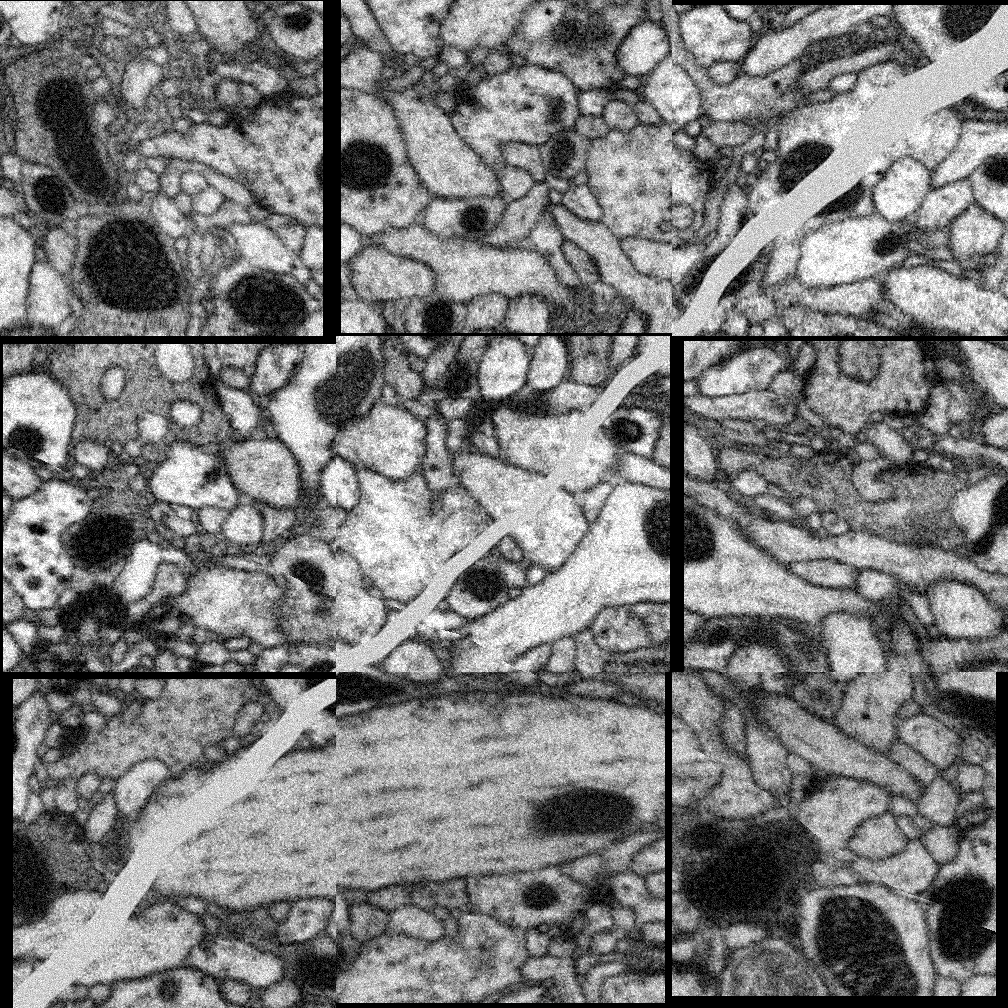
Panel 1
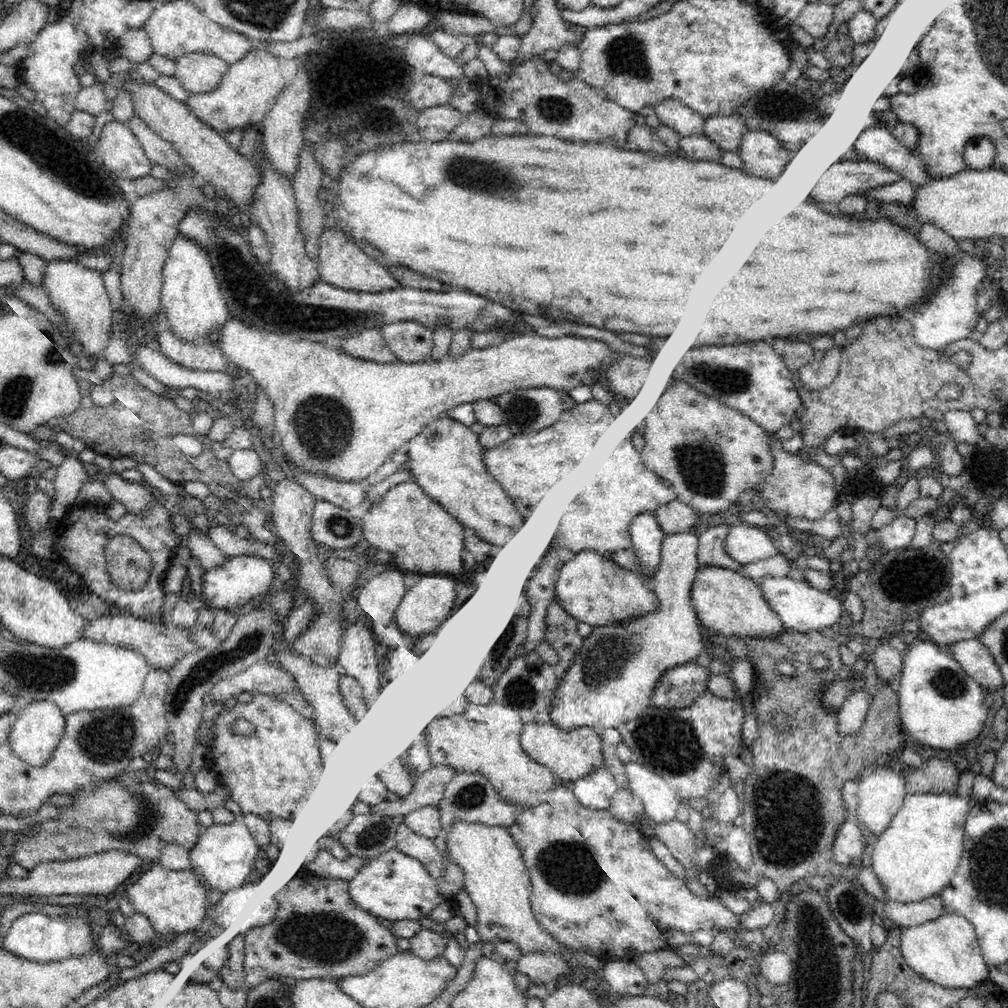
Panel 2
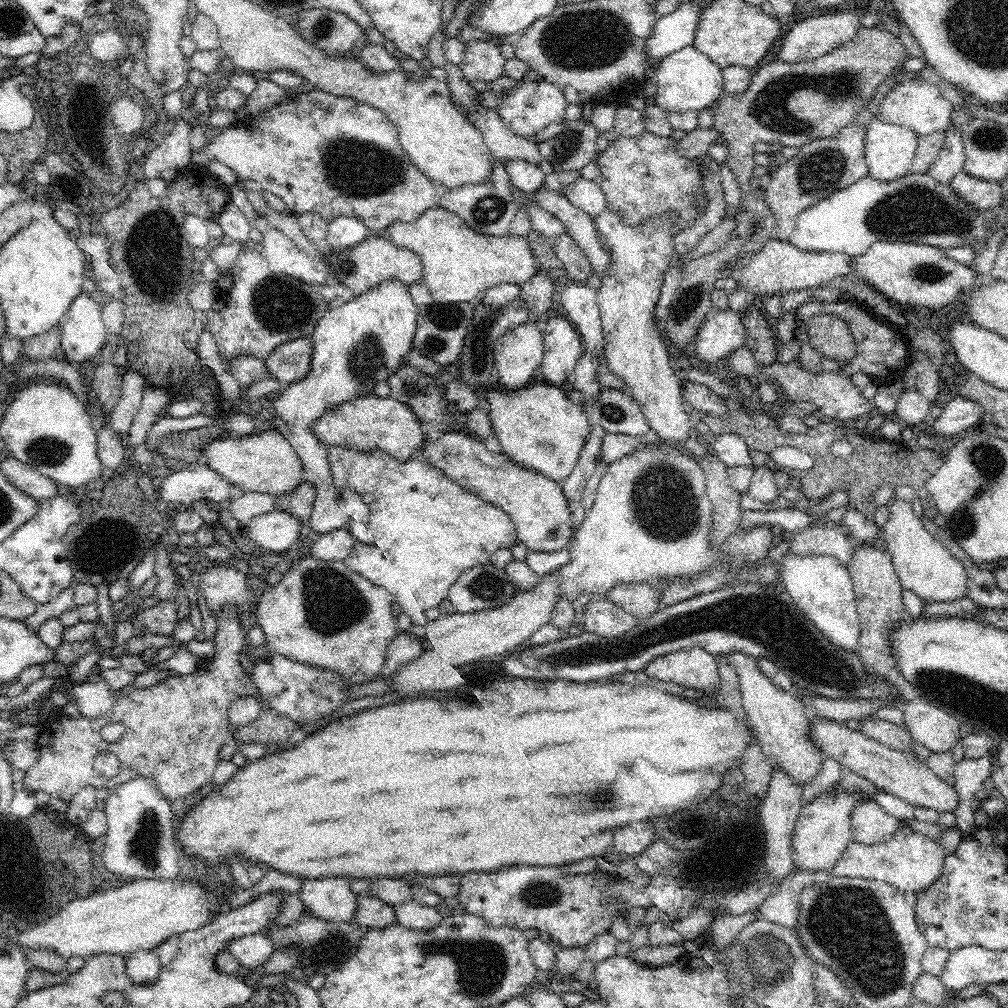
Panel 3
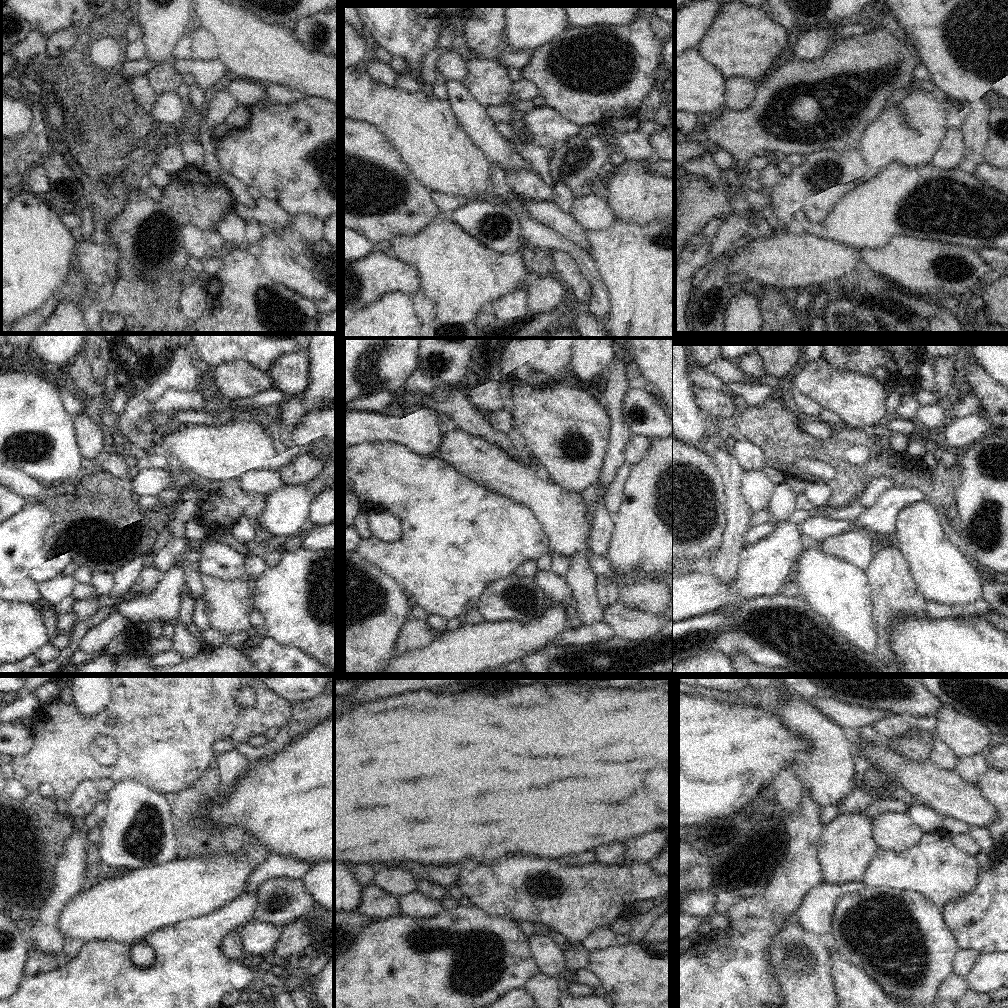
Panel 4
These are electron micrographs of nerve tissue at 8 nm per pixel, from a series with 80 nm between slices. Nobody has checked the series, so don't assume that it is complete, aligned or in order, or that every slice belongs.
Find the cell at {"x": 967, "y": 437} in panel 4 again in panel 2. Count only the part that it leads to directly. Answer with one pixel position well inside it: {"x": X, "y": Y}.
{"x": 12, "y": 462}

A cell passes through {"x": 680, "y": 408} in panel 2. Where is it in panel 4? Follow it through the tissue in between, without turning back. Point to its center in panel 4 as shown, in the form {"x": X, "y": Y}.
{"x": 350, "y": 614}

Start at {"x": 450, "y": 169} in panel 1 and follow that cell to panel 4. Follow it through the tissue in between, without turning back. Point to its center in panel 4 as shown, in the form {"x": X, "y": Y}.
{"x": 440, "y": 155}

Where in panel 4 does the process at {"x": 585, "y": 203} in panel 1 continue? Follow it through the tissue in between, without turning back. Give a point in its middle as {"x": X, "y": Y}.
{"x": 593, "y": 214}

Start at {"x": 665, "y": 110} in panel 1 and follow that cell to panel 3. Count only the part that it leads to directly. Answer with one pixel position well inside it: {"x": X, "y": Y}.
{"x": 688, "y": 82}

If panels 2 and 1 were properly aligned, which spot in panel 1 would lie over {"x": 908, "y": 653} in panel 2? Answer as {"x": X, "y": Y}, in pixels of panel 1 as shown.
{"x": 72, "y": 458}

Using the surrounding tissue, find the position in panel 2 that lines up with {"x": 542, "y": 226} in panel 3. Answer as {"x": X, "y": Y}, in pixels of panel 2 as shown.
{"x": 418, "y": 775}

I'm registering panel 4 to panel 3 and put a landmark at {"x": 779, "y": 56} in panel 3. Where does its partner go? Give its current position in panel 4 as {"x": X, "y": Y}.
{"x": 779, "y": 64}

